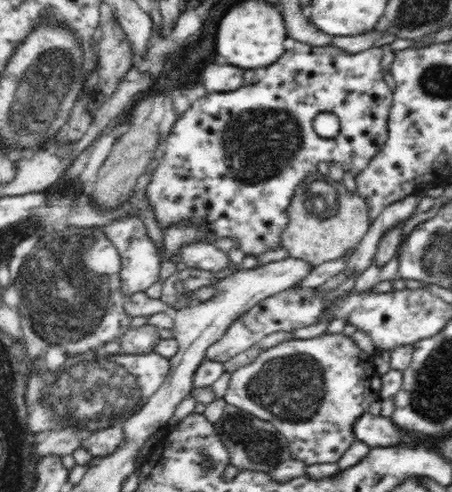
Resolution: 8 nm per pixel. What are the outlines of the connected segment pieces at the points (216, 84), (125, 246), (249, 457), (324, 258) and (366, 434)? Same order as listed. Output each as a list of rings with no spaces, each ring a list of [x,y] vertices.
[[[218,64],[208,65],[208,68],[201,67],[201,84],[208,93],[232,92],[244,84],[244,70],[236,66],[218,66]]]
[[[128,215],[117,218],[102,227],[104,236],[113,244],[121,258],[121,271],[119,272],[121,293],[125,297],[130,296],[136,292],[145,292],[152,284],[156,284],[161,275],[162,256],[156,244],[148,237],[146,226],[140,216]]]
[[[227,404],[222,416],[213,425],[230,455],[231,464],[239,470],[270,472],[278,464],[291,458],[288,440],[283,438],[271,422],[262,420],[234,405]]]
[[[319,172],[297,187],[286,213],[288,226],[280,238],[282,246],[291,256],[313,268],[336,258],[344,258],[360,244],[371,225],[365,200],[357,192],[349,192],[342,182],[336,184],[330,176],[322,176]]]
[[[364,412],[354,422],[352,429],[357,440],[365,442],[369,447],[396,446],[400,442],[410,444],[414,440],[412,435],[394,425],[390,417],[372,416],[369,412]]]

